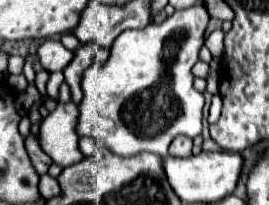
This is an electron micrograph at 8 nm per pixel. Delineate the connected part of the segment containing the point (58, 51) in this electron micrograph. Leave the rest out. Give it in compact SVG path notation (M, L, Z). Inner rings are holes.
M49 38L45 42L41 42L35 50L41 66L47 70L47 72L55 72L55 70L63 70L71 58L73 58L73 52L67 50L57 38Z

